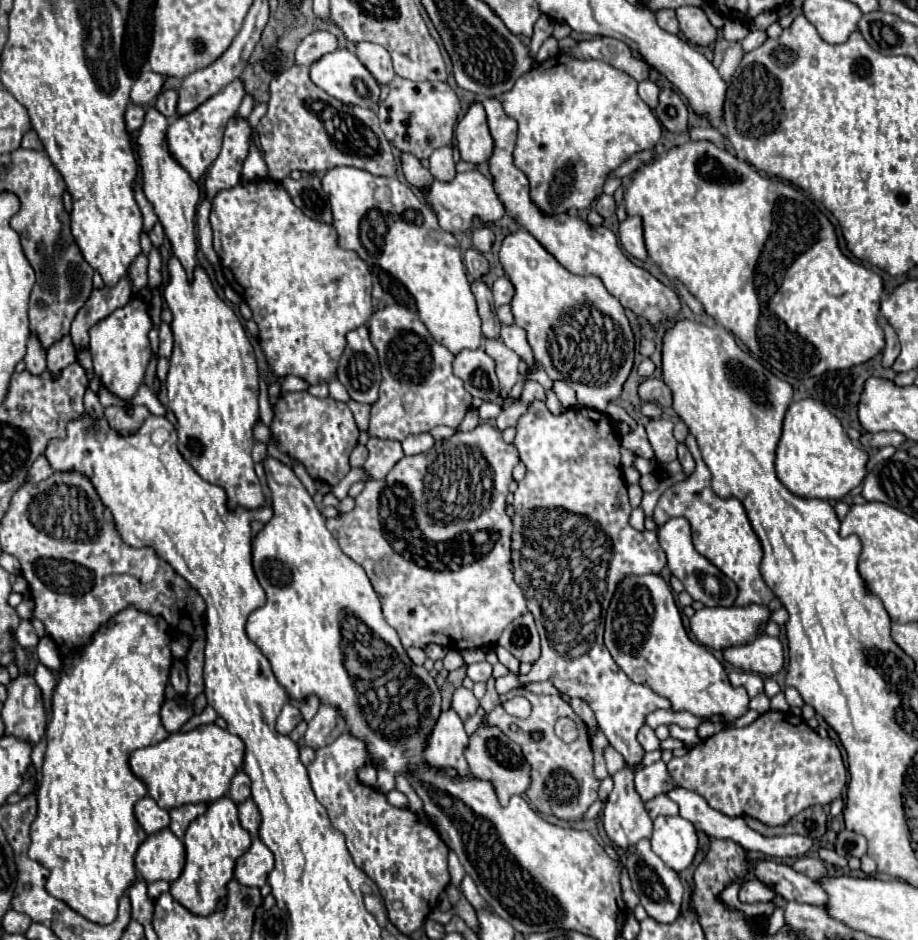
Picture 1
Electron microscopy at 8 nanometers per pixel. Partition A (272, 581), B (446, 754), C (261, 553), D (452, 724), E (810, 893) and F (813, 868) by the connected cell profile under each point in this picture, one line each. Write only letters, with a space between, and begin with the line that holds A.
A C
B D
E
F

